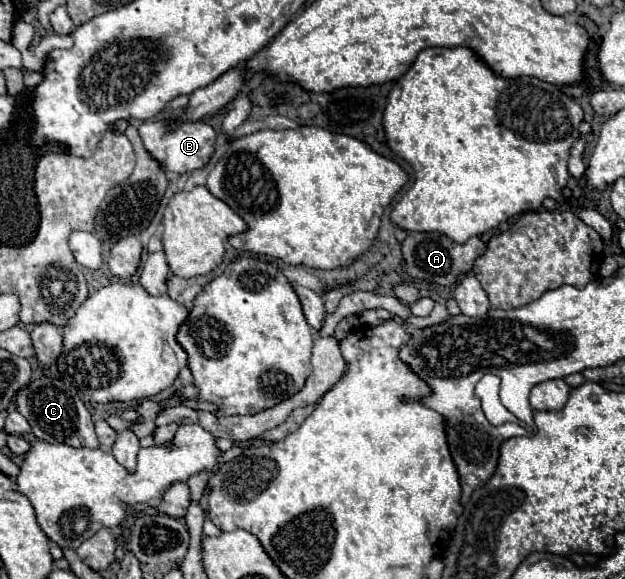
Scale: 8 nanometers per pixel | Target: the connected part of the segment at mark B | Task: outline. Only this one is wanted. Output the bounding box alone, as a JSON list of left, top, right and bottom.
[138,118,216,174]

